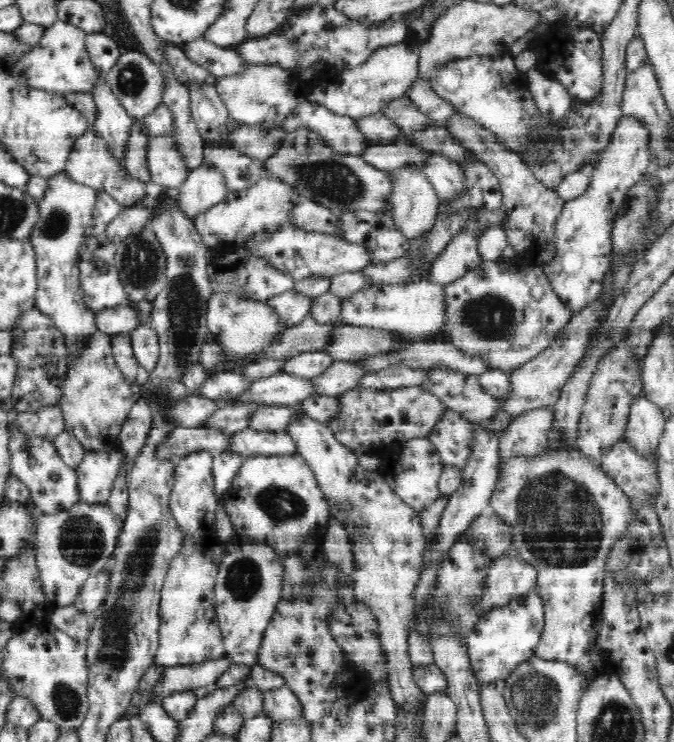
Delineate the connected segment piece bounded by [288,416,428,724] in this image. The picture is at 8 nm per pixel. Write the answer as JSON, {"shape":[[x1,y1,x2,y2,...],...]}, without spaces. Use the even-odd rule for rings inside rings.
{"shape":[[304,418,290,426,288,433,298,443,298,454,302,455,319,482,324,496,327,498,331,518,344,528,348,534,350,543,350,555,352,555,352,570,350,584,352,584,352,597,357,602,368,608,374,620,377,622,379,642,387,654,386,670,389,671,392,697,397,704,397,712,412,723,421,724,424,720,424,712,428,702,428,695,420,689,420,685,414,679,413,667,408,652,410,644,410,632,413,630,413,622,417,613,417,599,415,593,423,574,424,550,427,544,424,535,422,512,404,502,388,484,381,471,364,469,358,461,358,456,352,449,343,445,334,436,334,431,329,425,320,424,311,418]]}

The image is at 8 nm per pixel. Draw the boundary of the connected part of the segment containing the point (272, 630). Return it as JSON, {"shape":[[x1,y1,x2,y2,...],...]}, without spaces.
{"shape":[[328,570,327,581,320,587,320,594,314,603,305,605,304,603,286,603,282,600,274,616,270,619,264,638,257,652,256,666,268,673,280,676,286,681,287,687,304,703,304,718,308,723,313,723,320,718,330,714,334,702,338,700,340,690,336,685,336,674,343,670,347,655,342,649,336,646,333,638,329,635,327,628,323,625,321,618,324,618,329,610,332,610,334,594,332,594,331,580,333,570]]}

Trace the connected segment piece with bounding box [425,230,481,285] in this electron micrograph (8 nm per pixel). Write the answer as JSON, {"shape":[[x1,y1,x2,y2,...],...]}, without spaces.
{"shape":[[469,230,466,234,462,234,448,246,444,256,438,258,438,262,434,264,430,276,425,278,447,285,474,270,481,263,477,253,477,240,478,238,475,238,473,232]]}

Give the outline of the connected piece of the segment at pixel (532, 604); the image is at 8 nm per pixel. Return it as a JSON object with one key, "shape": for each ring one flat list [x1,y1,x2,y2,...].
{"shape":[[529,593,490,610,465,642,472,675,479,689,496,686,499,690,499,686,507,682,520,666,531,662,536,657,545,626,544,602,537,593]]}

